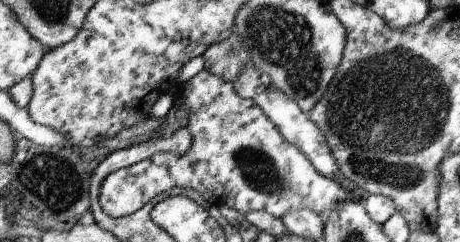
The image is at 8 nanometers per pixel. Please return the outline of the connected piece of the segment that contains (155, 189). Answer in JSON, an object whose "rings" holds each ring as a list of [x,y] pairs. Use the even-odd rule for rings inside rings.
{"rings":[[[201,70],[189,83],[181,88],[181,95],[176,94],[175,101],[183,101],[189,111],[189,131],[193,141],[189,151],[179,155],[177,152],[159,151],[139,161],[137,164],[112,173],[103,183],[100,202],[103,209],[115,219],[127,217],[141,209],[153,197],[167,193],[173,187],[191,187],[205,201],[216,206],[227,206],[246,214],[250,211],[266,211],[273,217],[282,219],[285,213],[309,209],[313,213],[326,216],[341,203],[351,201],[351,187],[339,185],[327,175],[319,173],[297,146],[283,139],[282,133],[274,122],[255,105],[254,101],[241,97],[234,86],[209,71]]]}

